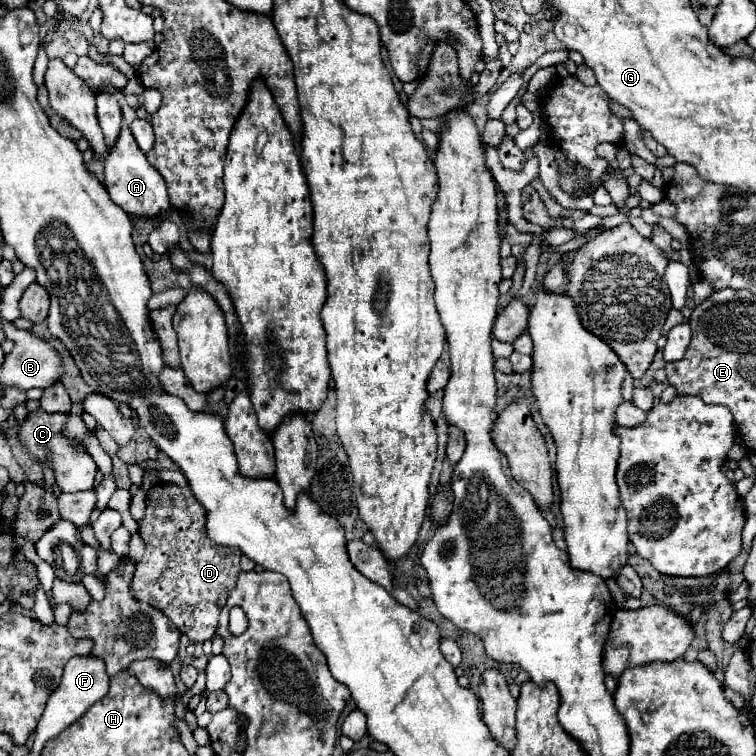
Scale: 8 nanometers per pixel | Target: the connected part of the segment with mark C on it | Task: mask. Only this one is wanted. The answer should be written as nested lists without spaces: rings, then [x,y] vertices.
[[[43,408],[29,412],[27,418],[17,426],[17,440],[19,444],[33,456],[39,464],[47,462],[53,468],[57,486],[63,492],[79,492],[79,490],[91,490],[93,488],[93,478],[97,474],[97,464],[95,460],[79,446],[75,444],[75,438],[65,436],[65,426],[67,426],[69,416],[55,412],[49,414]]]

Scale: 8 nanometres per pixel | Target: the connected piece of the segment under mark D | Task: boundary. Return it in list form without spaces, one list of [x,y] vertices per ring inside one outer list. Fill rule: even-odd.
[[[159,482],[153,488],[149,488],[147,512],[141,520],[141,530],[139,530],[147,548],[145,548],[143,558],[137,562],[137,570],[131,580],[135,598],[159,608],[193,642],[205,642],[213,638],[219,612],[225,606],[229,594],[233,592],[237,574],[241,572],[239,568],[241,551],[238,548],[213,546],[209,538],[205,536],[203,520],[205,520],[205,510],[197,504],[189,486],[181,488],[177,484]]]

